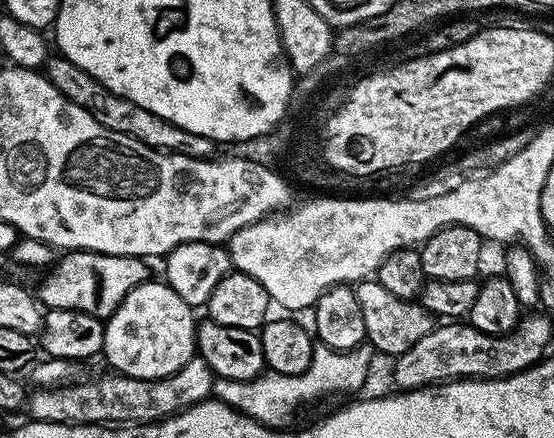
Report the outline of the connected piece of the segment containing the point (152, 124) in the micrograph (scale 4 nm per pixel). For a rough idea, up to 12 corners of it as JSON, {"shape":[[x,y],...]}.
{"shape":[[50,57],[43,73],[103,128],[151,148],[214,157],[213,139],[139,108],[79,64]]}

